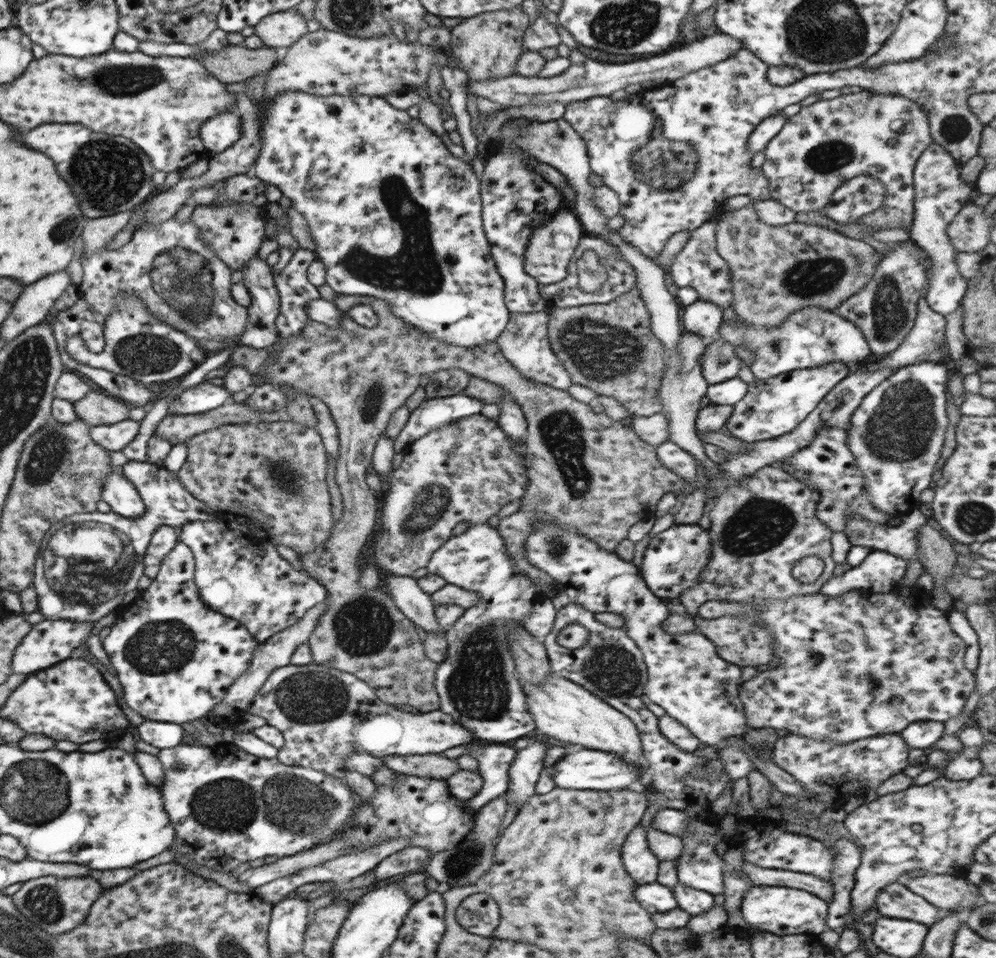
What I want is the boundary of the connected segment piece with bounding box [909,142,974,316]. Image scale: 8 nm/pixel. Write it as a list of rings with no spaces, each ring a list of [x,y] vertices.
[[[932,142],[915,164],[913,171],[913,184],[915,195],[913,200],[913,221],[911,222],[910,240],[922,248],[933,263],[929,277],[926,300],[928,306],[946,316],[954,312],[963,301],[967,291],[967,279],[964,279],[956,266],[958,251],[952,247],[947,237],[947,226],[954,220],[960,209],[970,202],[970,195],[974,185],[960,180],[962,165],[944,149]]]

